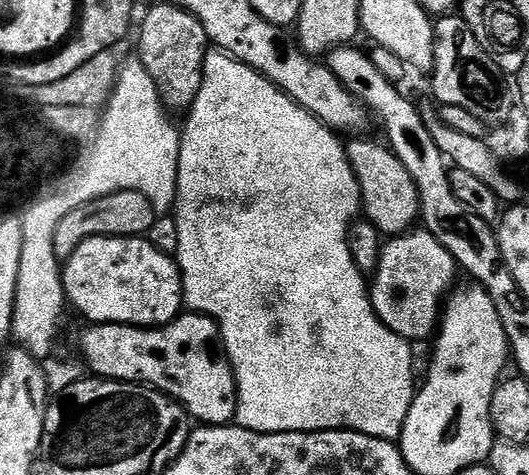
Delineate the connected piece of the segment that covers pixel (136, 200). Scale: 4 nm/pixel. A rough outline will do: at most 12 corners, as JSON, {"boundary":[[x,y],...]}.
{"boundary":[[122,190],[73,208],[51,234],[65,260],[90,238],[142,238],[157,215]]}

